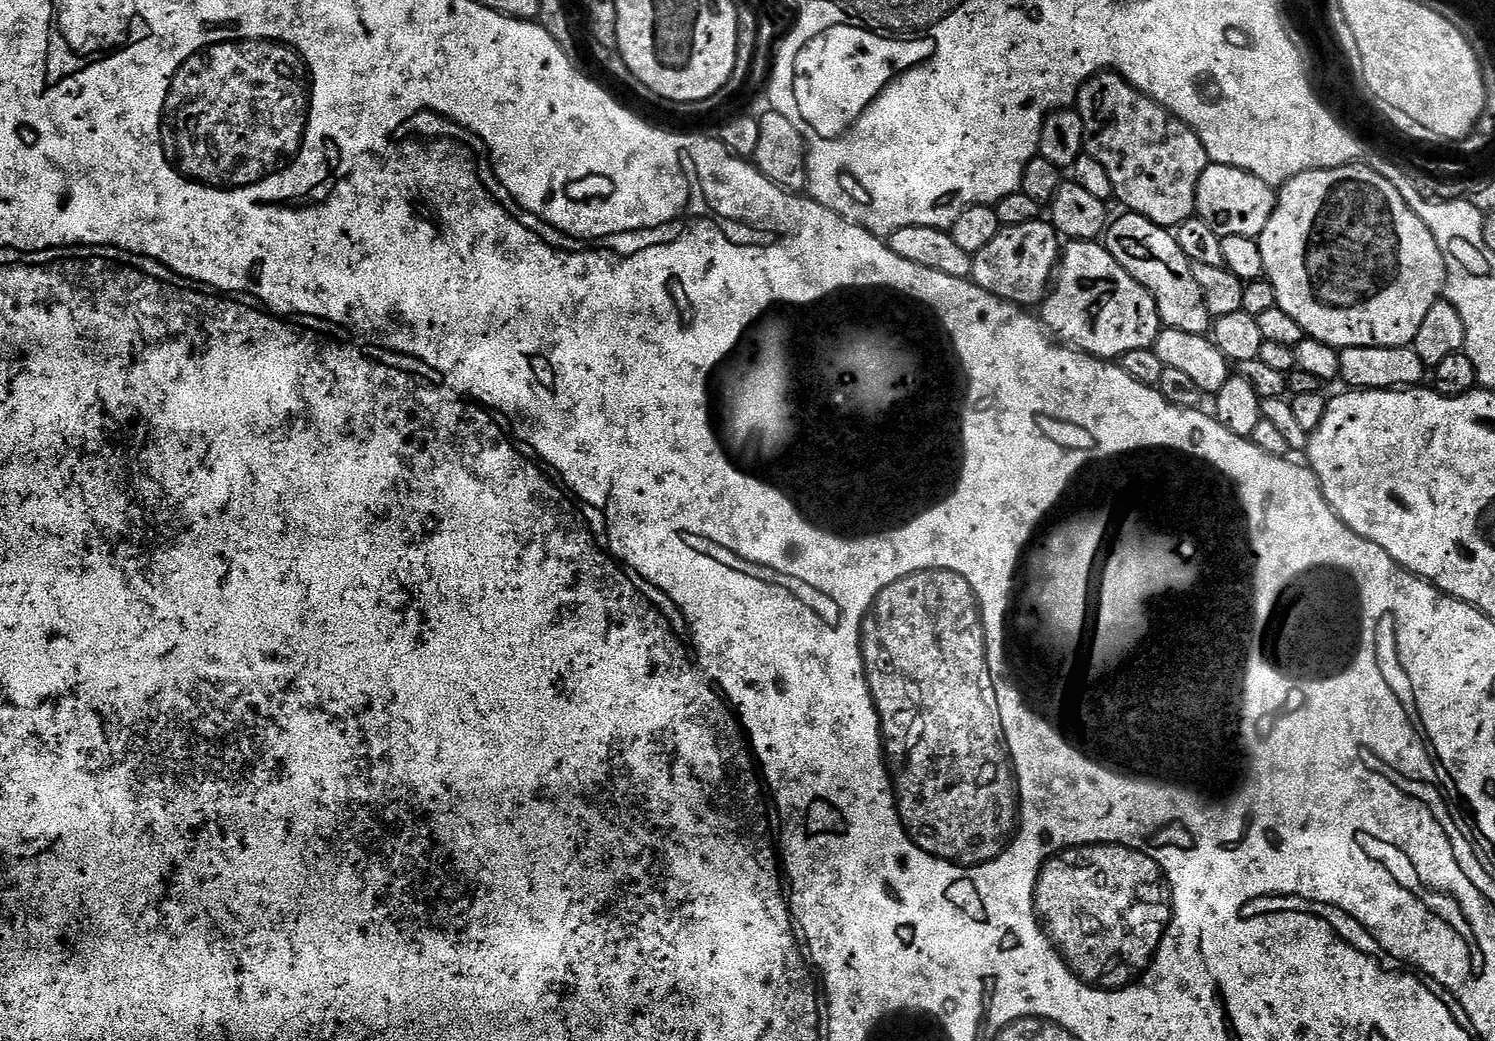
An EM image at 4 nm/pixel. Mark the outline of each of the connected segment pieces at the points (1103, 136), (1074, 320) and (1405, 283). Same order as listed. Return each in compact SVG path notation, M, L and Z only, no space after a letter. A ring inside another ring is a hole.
M1114 71L1097 72L1096 75L1084 81L1079 93L1076 97L1075 107L1082 118L1082 126L1084 127L1084 151L1089 156L1093 156L1098 162L1102 162L1102 167L1106 169L1106 174L1110 174L1110 186L1112 187L1113 197L1118 201L1121 200L1125 204L1128 212L1133 212L1139 216L1144 216L1150 222L1154 222L1158 226L1174 230L1182 222L1193 219L1196 216L1196 195L1198 194L1198 178L1202 178L1202 174L1207 170L1210 163L1206 154L1206 146L1202 146L1202 142L1198 138L1198 134L1194 134L1194 130L1190 130L1190 126L1186 126L1186 122L1182 122L1170 110L1166 110L1158 102L1154 102L1146 94L1142 94L1130 82L1126 82L1123 76Z
M1077 240L1063 249L1043 308L1043 327L1057 341L1109 362L1130 354L1130 350L1152 348L1162 327L1150 293L1108 253L1103 243L1090 240Z
M1360 162L1346 164L1342 168L1319 168L1313 172L1303 172L1289 180L1279 189L1276 209L1270 222L1266 222L1266 230L1262 230L1258 243L1262 250L1264 275L1274 286L1276 307L1286 310L1286 314L1290 314L1290 318L1294 318L1294 322L1302 326L1307 339L1326 342L1337 350L1354 346L1409 347L1416 339L1418 326L1422 326L1422 318L1426 318L1430 306L1441 299L1446 288L1448 267L1444 265L1442 250L1438 250L1438 242L1434 242L1434 234L1430 234L1426 222L1422 222L1422 218L1418 218L1418 214L1414 214L1414 210L1406 206L1402 194L1398 194L1398 190L1390 186L1385 176Z

